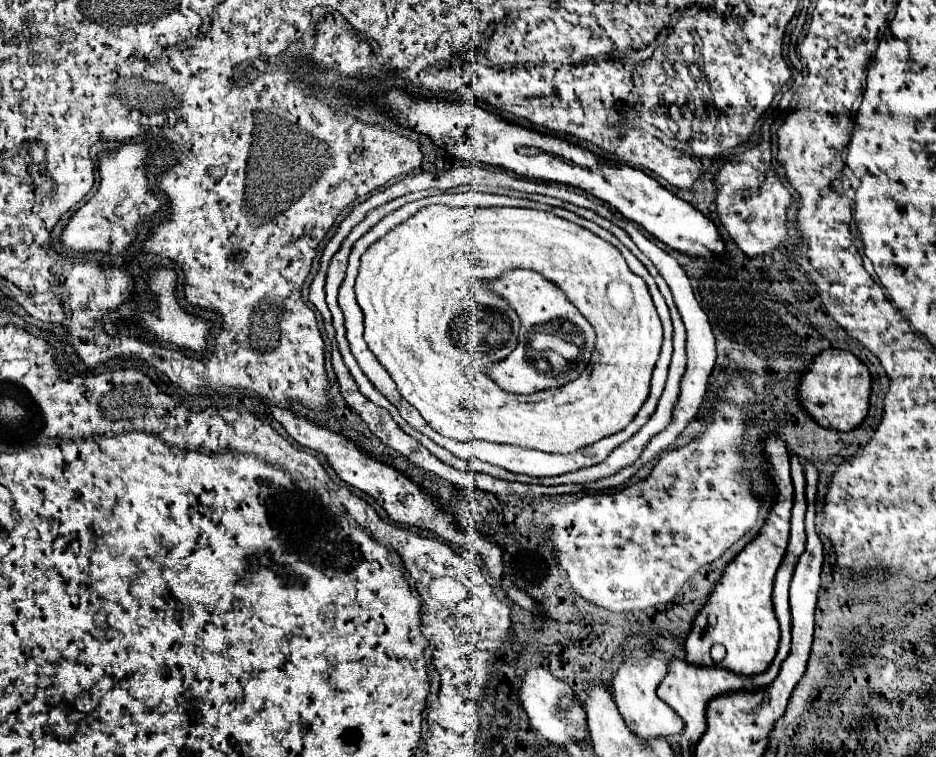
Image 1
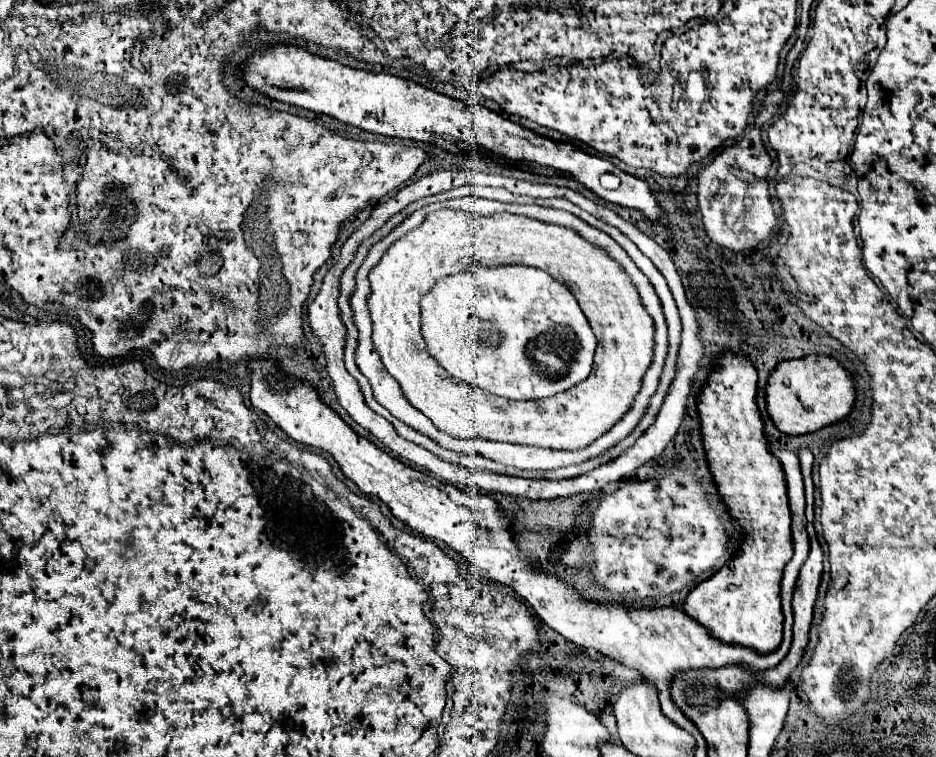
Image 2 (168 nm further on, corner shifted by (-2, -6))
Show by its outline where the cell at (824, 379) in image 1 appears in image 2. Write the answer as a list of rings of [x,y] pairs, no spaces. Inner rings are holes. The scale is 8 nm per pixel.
[[[808,355],[780,363],[772,371],[766,387],[766,403],[772,421],[782,433],[804,435],[846,419],[856,403],[856,385],[854,377],[838,359],[826,355]]]

